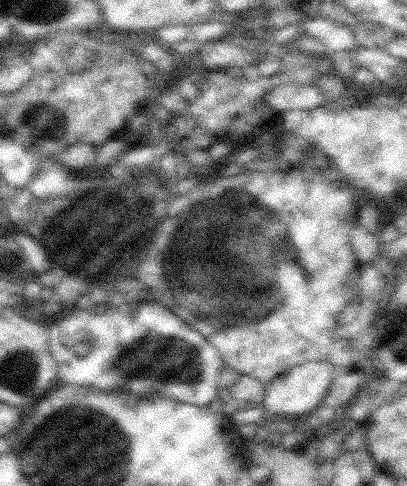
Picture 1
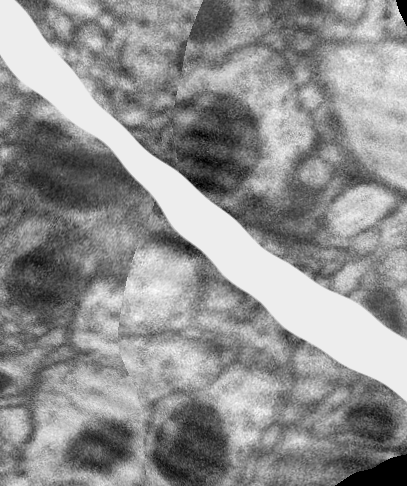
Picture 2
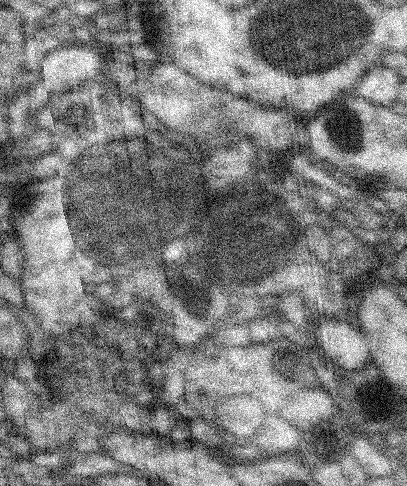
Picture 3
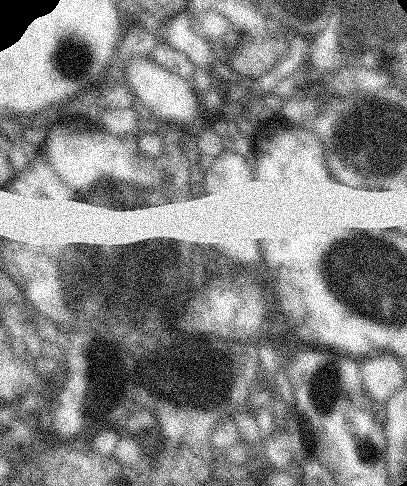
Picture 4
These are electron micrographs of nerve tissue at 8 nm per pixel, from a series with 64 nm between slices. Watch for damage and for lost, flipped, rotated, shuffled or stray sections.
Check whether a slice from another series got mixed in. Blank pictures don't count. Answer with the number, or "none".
none

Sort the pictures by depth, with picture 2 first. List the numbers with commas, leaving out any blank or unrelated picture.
2, 4, 3, 1

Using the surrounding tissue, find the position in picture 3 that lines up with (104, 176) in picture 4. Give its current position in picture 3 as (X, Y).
(69, 170)

